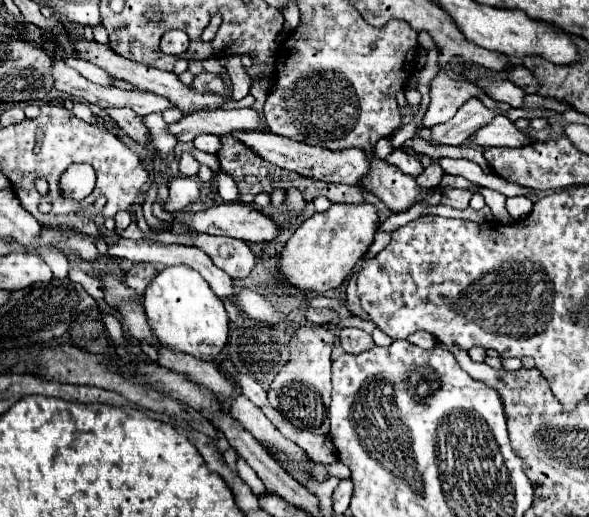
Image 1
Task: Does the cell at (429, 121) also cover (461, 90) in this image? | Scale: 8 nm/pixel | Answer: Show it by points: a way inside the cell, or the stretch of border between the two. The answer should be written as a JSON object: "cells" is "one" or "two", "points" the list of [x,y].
{"cells":"one","points":[[440,102]]}

